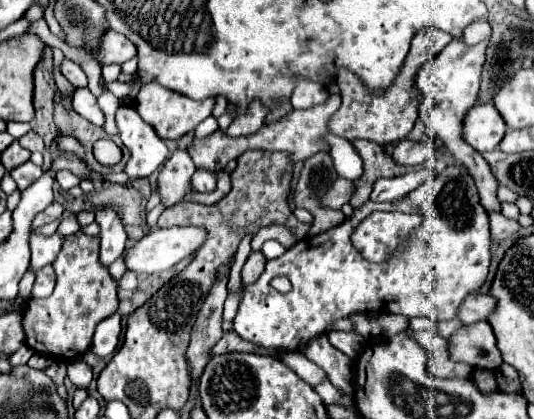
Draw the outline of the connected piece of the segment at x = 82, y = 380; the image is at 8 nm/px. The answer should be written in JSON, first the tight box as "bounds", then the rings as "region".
{"bounds":[68,359,93,387],"region":[[[82,359],[68,363],[68,377],[76,387],[88,387],[93,379],[92,367],[86,365]]]}

